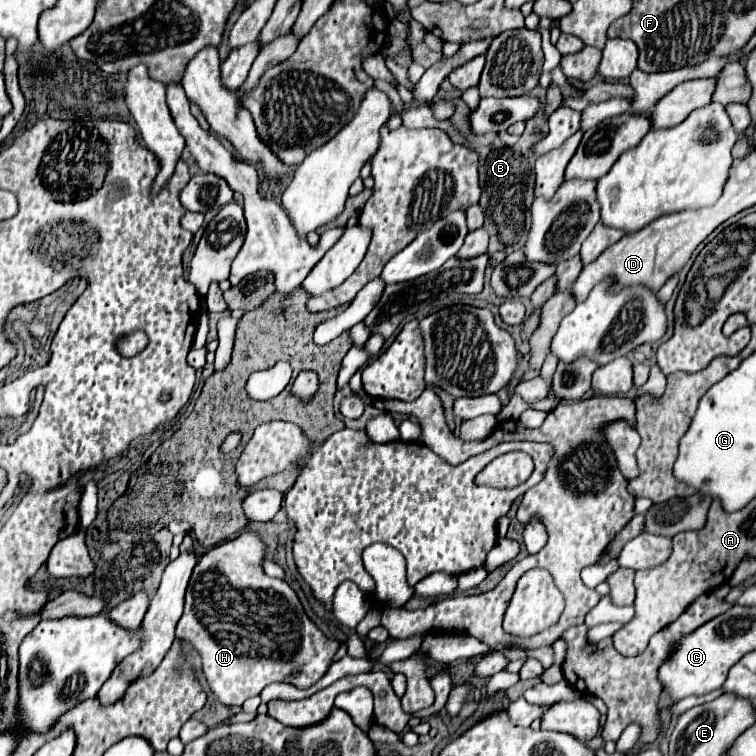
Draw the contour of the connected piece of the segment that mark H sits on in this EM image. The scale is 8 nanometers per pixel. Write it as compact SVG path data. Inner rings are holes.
M248 529L234 541L226 541L206 551L190 577L184 615L176 627L176 637L188 641L200 653L202 671L212 693L226 705L242 705L248 697L258 695L272 681L286 681L298 689L312 687L326 675L340 647L340 641L328 639L306 615L296 591L286 581L266 577L266 573L262 573L262 561L268 555L266 549L268 545L262 541L260 533ZM292 671L298 675L294 677Z

